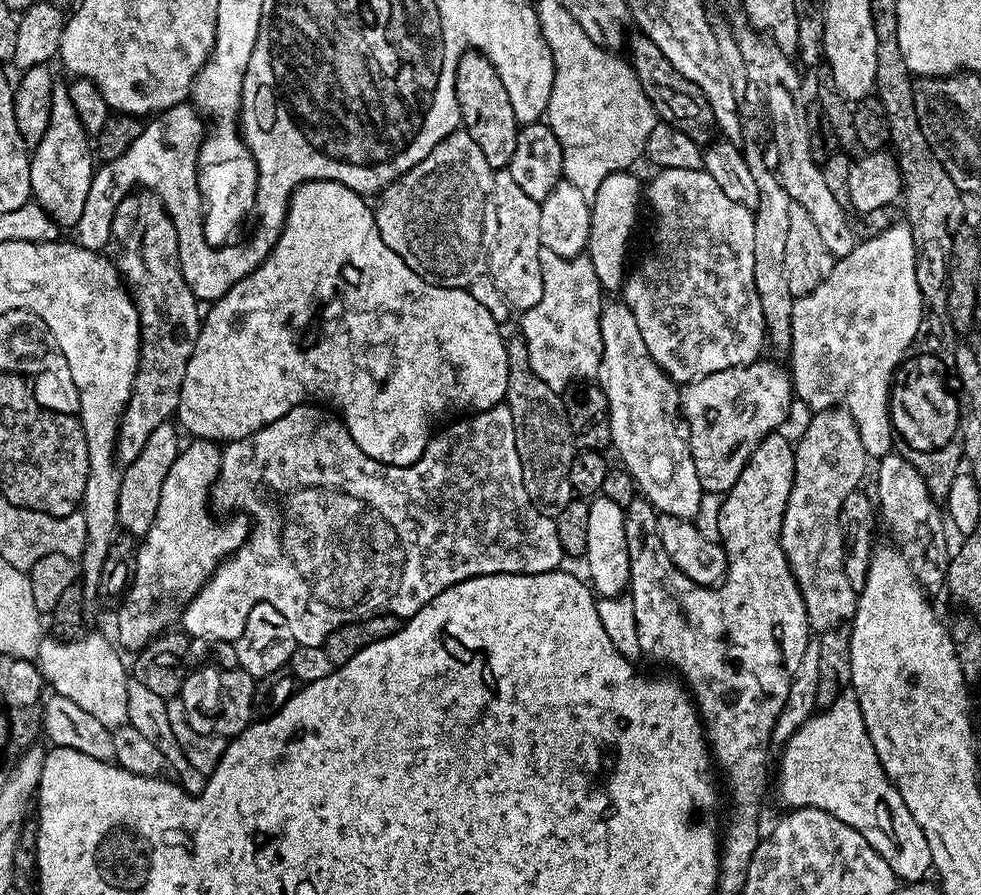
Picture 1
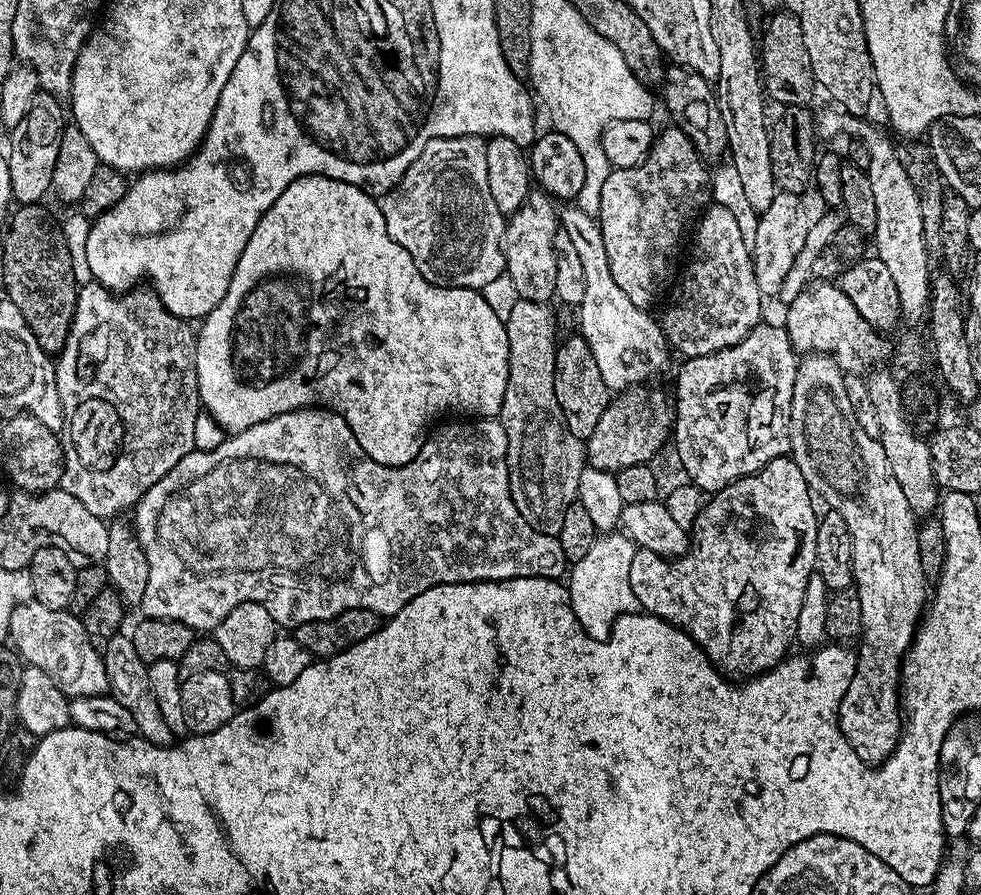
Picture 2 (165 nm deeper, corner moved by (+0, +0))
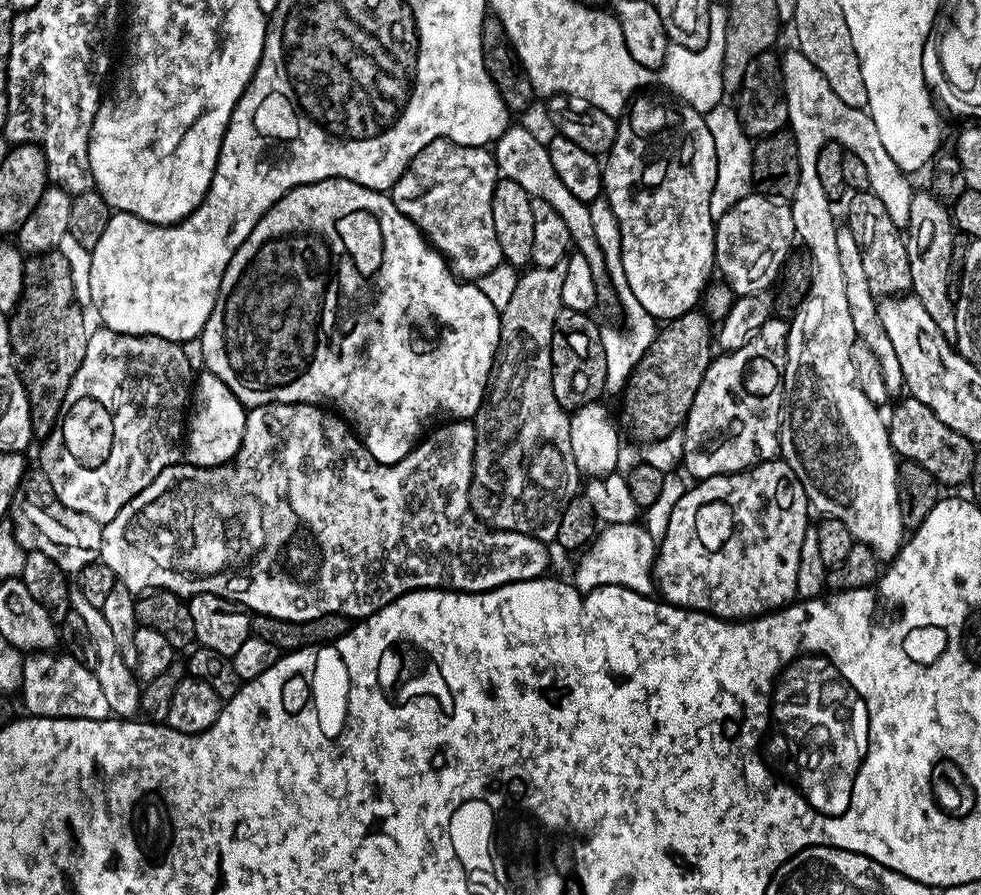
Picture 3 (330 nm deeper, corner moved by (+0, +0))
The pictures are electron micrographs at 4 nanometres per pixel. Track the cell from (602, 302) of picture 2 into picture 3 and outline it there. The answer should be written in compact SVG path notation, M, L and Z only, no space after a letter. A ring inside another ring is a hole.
M509 126L494 145L494 155L499 175L506 180L518 182L522 190L532 195L533 200L545 200L562 214L562 222L566 222L566 230L570 230L570 238L575 251L584 255L586 262L590 262L590 270L600 274L605 271L602 250L598 246L598 238L594 238L594 222L590 218L590 210L587 204L583 204L570 190L566 190L562 178L554 171L554 165L550 162L547 143L539 140L528 128L516 128Z

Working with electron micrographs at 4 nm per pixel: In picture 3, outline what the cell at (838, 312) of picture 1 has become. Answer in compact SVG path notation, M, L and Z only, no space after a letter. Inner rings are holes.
M790 48L781 55L780 72L784 82L784 97L785 104L788 108L788 128L795 138L795 145L798 146L798 190L794 190L794 194L790 198L791 213L793 215L794 228L798 237L799 243L802 245L803 251L808 252L812 256L812 281L809 286L809 292L805 296L805 300L797 306L796 312L790 317L788 325L788 345L786 346L786 362L784 363L784 406L782 415L780 417L780 451L779 455L790 466L790 470L794 470L794 474L798 478L798 482L802 482L804 492L808 496L809 505L813 509L816 508L820 514L824 516L833 516L838 518L838 522L843 522L846 525L846 530L850 530L853 541L857 544L865 544L870 546L872 553L876 555L876 559L881 562L891 562L895 556L900 552L900 548L904 545L906 539L906 531L902 524L902 513L899 509L898 502L898 488L896 487L898 455L895 449L892 448L890 438L888 437L888 425L885 417L880 417L881 409L876 407L874 402L870 402L866 398L862 390L856 382L855 365L851 362L850 346L858 339L856 331L854 330L854 322L850 318L850 305L846 302L846 281L842 279L842 258L838 258L838 238L836 237L837 225L832 224L832 208L826 190L822 190L822 181L818 178L818 151L822 146L836 141L842 145L847 151L858 154L858 158L862 158L862 162L866 162L866 170L870 173L869 189L878 198L882 200L886 211L894 220L897 226L901 229L907 229L908 219L910 218L910 202L912 201L912 193L914 185L911 184L909 175L905 173L894 162L894 158L890 154L886 154L886 146L882 146L882 137L878 134L878 126L875 125L871 115L865 110L858 107L849 107L846 102L839 98L838 94L831 89L826 78L819 73L818 68L797 48Z

